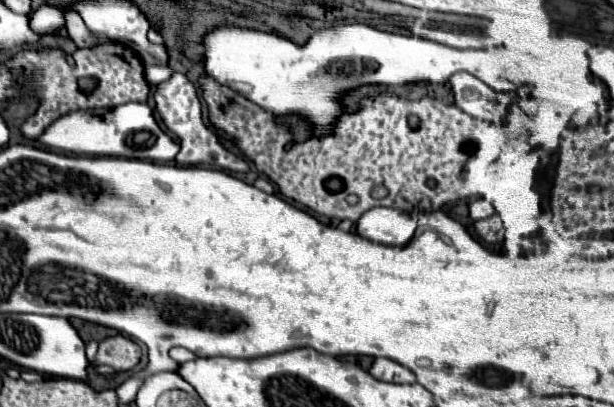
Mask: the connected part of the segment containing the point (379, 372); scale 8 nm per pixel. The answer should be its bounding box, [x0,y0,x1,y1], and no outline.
[370,358,416,384]

